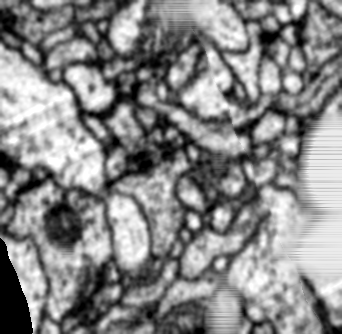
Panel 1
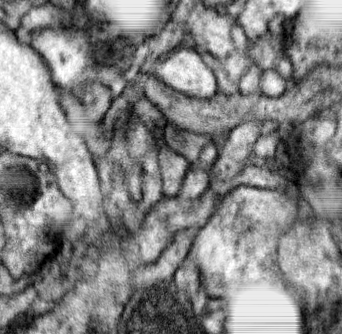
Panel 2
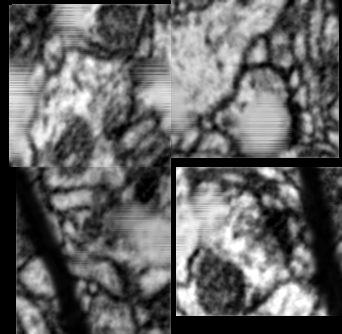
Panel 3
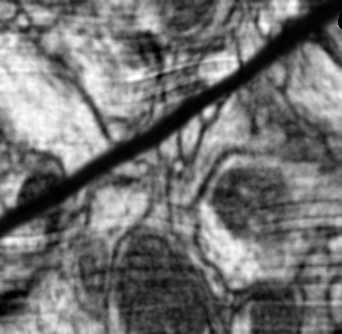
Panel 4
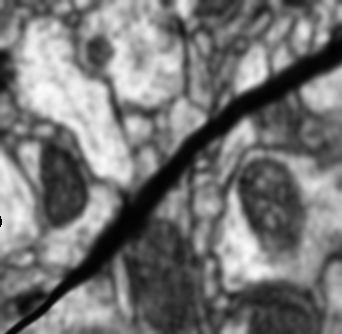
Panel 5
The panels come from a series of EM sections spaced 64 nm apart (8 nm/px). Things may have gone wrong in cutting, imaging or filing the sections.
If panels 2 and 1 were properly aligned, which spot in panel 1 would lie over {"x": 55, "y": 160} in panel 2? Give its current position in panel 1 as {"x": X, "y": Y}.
{"x": 94, "y": 192}

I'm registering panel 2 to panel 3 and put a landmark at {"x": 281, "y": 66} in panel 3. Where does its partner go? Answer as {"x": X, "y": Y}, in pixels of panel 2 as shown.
{"x": 99, "y": 101}

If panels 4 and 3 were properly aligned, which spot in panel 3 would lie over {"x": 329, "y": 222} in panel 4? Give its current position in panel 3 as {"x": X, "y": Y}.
{"x": 149, "y": 128}

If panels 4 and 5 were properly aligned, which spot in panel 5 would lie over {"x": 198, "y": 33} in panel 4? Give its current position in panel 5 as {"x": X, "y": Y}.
{"x": 218, "y": 29}

